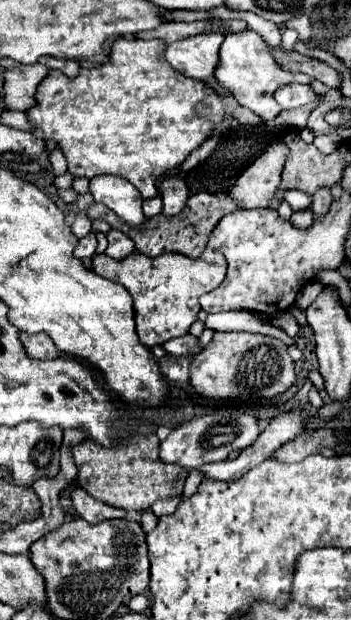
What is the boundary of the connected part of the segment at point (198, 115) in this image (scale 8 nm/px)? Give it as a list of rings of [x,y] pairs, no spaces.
[[[118,37],[106,64],[90,70],[81,68],[77,78],[67,78],[59,70],[49,70],[37,86],[37,104],[25,114],[29,122],[43,132],[45,140],[55,140],[75,178],[85,176],[91,180],[99,174],[121,176],[129,180],[143,198],[155,198],[157,180],[199,148],[209,138],[209,132],[223,120],[223,100],[203,82],[175,72],[167,60],[163,60],[163,46],[161,40]]]

